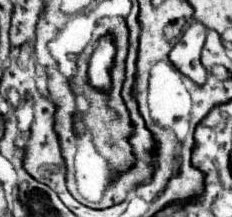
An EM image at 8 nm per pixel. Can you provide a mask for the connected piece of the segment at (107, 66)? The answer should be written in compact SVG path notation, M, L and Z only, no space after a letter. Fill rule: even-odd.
M104 35L88 59L88 83L100 93L110 93L112 89L110 71L114 67L114 57L116 57L114 37Z

